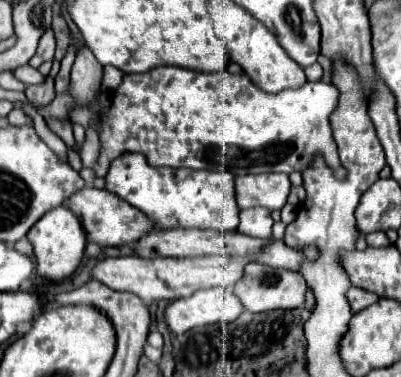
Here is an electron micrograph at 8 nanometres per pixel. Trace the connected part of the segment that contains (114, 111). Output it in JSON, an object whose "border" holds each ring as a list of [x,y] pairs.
{"border":[[[157,66],[145,74],[125,74],[119,88],[111,94],[109,108],[101,116],[101,148],[99,158],[93,164],[93,172],[99,178],[105,178],[111,162],[125,152],[143,154],[151,166],[225,170],[235,176],[261,172],[303,172],[315,154],[323,154],[325,162],[337,172],[337,176],[345,176],[329,126],[329,114],[337,106],[337,96],[339,90],[325,82],[305,82],[299,88],[269,94],[255,88],[245,72],[195,72],[179,66]]]}

